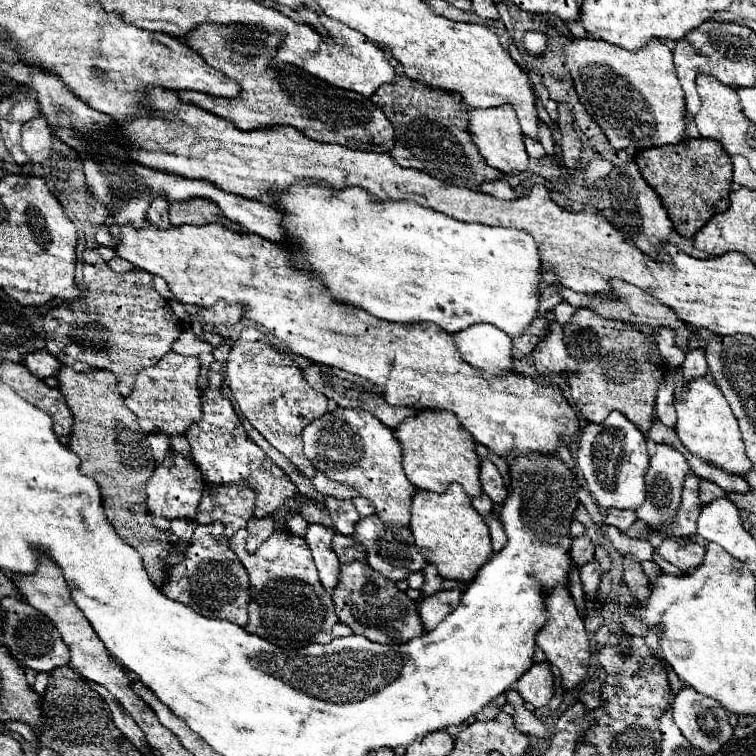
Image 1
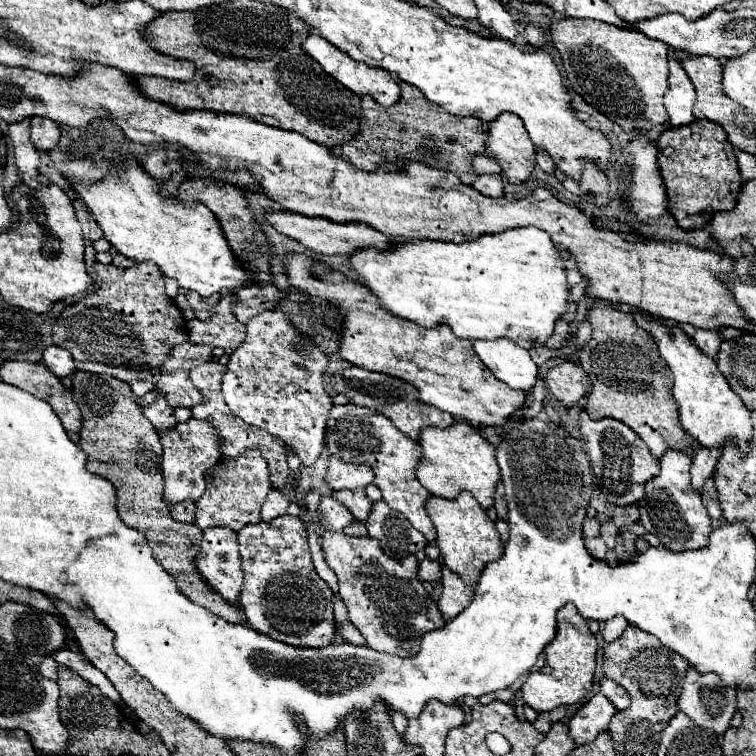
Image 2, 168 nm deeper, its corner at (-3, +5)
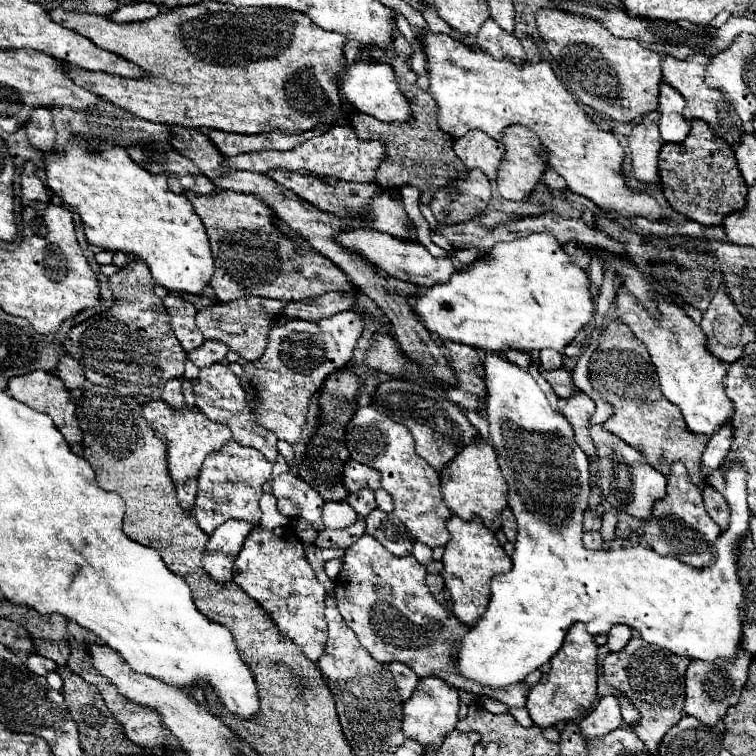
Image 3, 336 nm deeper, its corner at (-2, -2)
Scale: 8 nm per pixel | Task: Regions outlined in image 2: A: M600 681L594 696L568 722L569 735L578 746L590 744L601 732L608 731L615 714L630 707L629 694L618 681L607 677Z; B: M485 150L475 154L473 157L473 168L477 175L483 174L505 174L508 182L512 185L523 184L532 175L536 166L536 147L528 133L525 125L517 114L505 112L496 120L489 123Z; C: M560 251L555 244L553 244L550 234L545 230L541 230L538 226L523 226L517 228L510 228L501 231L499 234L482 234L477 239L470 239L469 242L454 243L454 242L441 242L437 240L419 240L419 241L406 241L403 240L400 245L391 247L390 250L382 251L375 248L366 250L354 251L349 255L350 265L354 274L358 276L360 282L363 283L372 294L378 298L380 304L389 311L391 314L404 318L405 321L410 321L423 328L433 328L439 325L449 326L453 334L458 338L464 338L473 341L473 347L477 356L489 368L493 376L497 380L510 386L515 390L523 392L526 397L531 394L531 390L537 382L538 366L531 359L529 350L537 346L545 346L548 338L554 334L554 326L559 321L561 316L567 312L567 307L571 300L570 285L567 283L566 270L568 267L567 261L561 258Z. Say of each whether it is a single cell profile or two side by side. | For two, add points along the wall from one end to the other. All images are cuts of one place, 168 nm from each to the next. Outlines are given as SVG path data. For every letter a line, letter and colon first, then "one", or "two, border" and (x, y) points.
A: two, border (596, 692), (602, 693), (617, 711)
B: two, border (485, 149), (495, 161), (502, 172)
C: two, border (473, 341), (475, 339), (504, 337), (511, 339), (528, 351)

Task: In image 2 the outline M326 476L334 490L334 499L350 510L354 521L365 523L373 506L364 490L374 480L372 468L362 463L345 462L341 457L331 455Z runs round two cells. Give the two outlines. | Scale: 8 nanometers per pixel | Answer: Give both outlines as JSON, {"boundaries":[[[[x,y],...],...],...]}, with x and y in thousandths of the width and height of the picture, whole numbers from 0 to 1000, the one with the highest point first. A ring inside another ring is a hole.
{"boundaries":[[[[438,602],[434,607],[433,636],[439,648],[470,648],[484,646],[495,635],[495,624],[484,614],[452,610],[451,604]]],[[[481,646],[444,648],[439,655],[442,660],[446,660],[447,664],[452,664],[454,668],[463,675],[463,680],[468,683],[468,689],[483,692],[484,685],[488,684],[493,665],[491,665]]]]}

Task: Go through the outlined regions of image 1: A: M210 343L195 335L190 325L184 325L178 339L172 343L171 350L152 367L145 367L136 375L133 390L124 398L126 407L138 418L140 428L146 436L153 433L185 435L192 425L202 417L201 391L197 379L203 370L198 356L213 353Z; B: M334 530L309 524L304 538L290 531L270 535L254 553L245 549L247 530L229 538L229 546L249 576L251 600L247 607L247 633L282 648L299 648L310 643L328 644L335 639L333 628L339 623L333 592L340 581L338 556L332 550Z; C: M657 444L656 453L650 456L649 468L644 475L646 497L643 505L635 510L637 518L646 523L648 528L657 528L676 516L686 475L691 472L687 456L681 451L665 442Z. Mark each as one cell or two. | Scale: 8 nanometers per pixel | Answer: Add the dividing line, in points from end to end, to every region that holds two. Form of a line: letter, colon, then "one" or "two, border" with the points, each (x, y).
A: two, border (170, 350), (184, 356), (195, 356), (197, 358)
B: two, border (302, 538), (305, 540), (306, 546), (310, 551), (310, 557), (321, 585), (331, 595)
C: one

